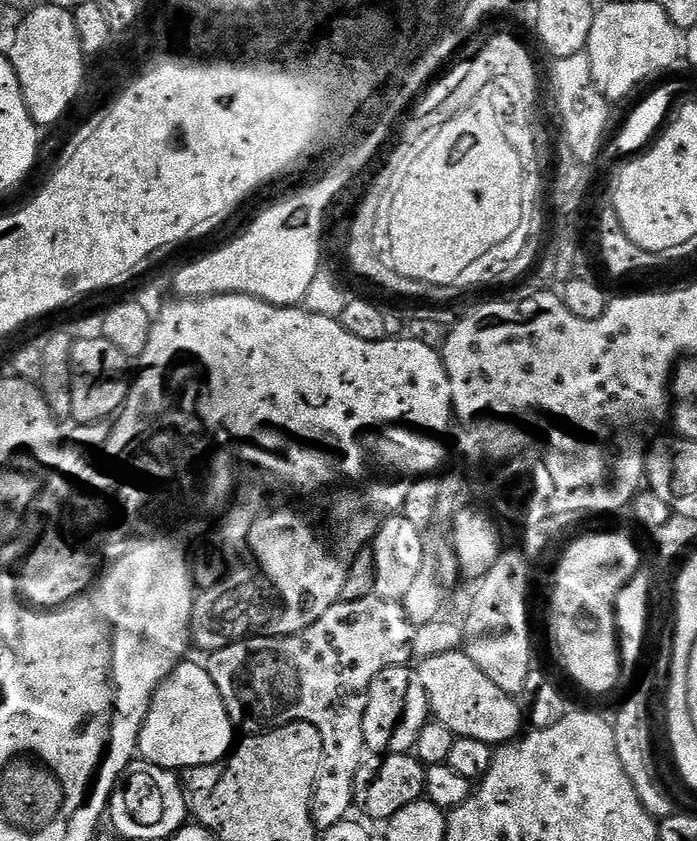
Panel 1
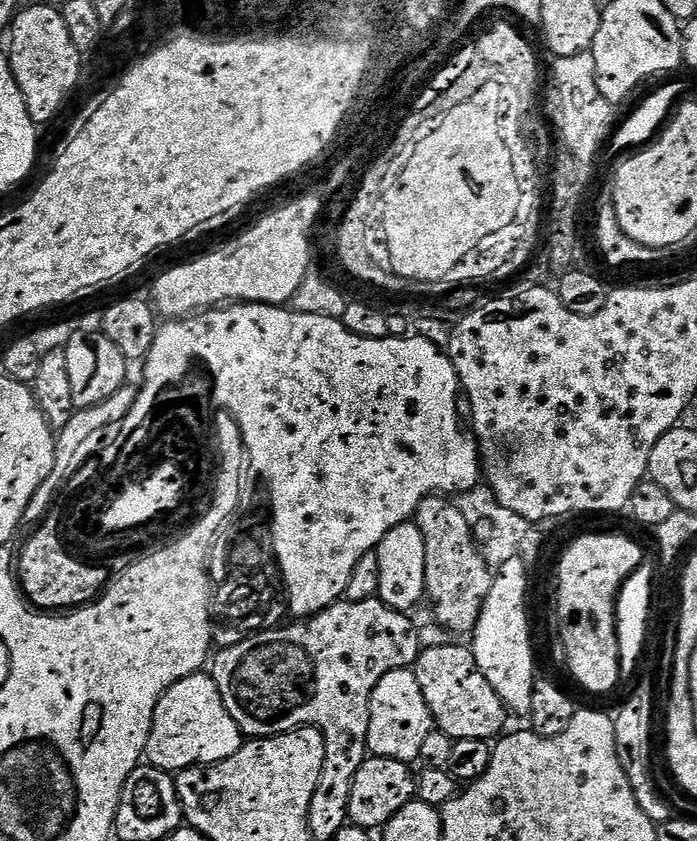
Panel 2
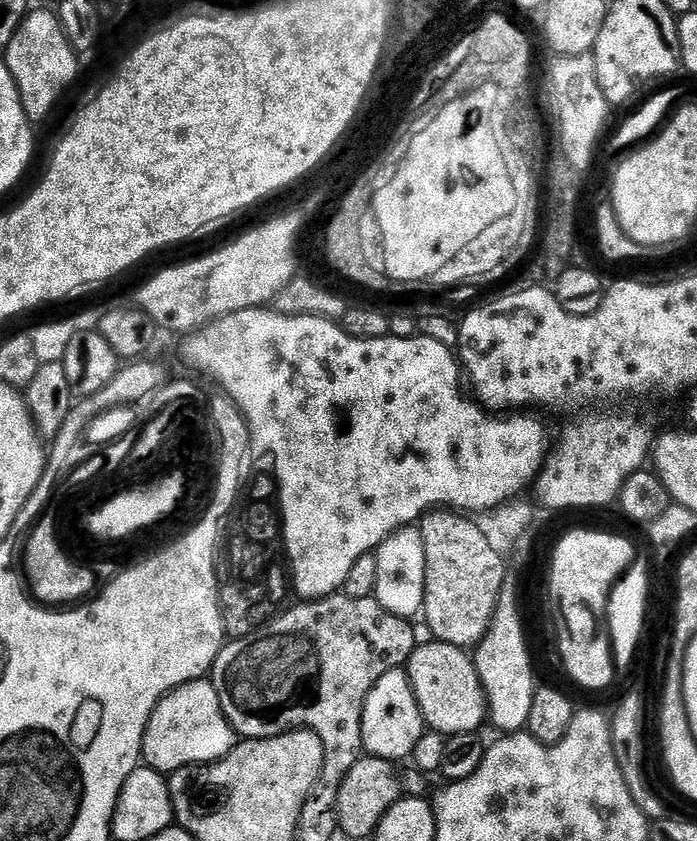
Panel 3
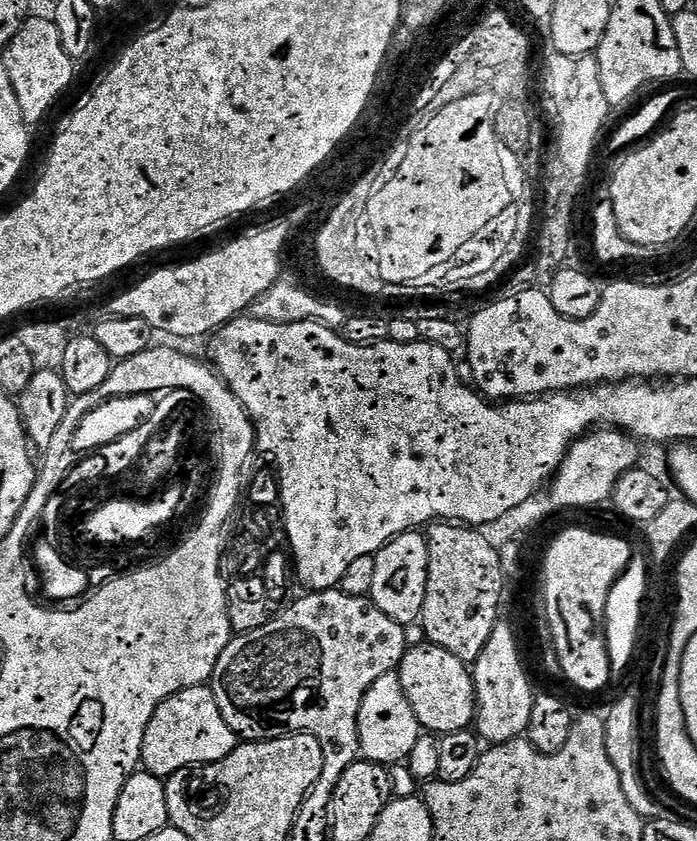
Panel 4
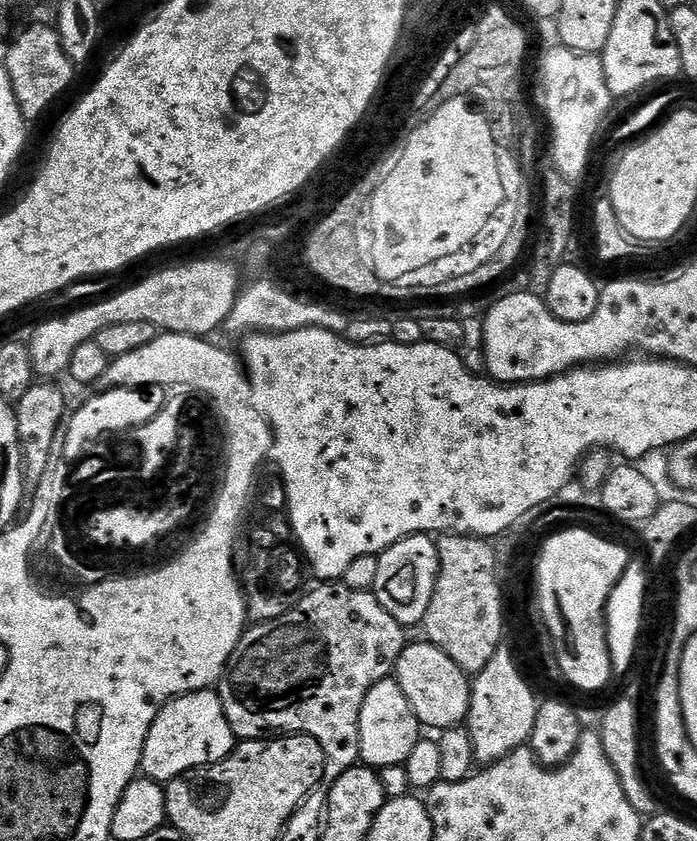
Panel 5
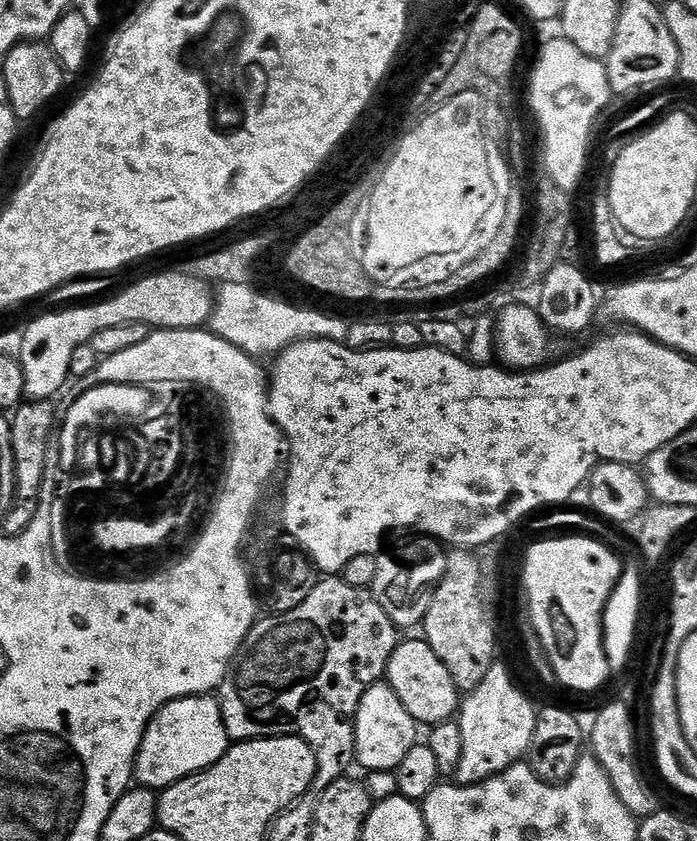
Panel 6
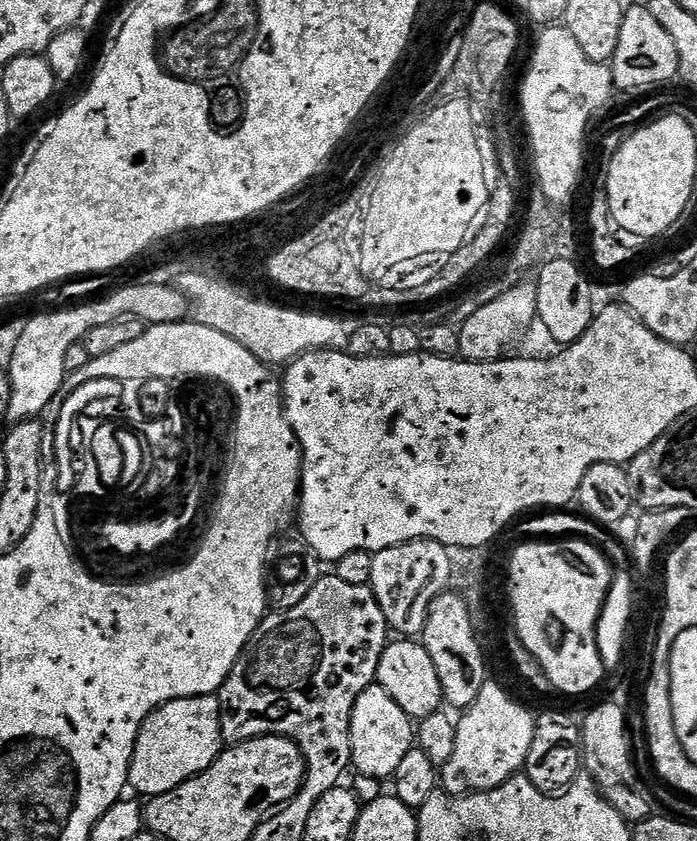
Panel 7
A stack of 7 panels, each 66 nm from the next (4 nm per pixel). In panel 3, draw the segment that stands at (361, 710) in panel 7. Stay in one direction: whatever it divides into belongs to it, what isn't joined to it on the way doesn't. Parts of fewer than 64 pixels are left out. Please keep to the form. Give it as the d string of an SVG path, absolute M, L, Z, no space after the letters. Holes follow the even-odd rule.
M397 670L382 674L370 690L362 710L362 734L360 742L363 751L369 756L377 756L393 762L407 761L414 746L424 737L426 725L424 715L414 698L407 671Z

